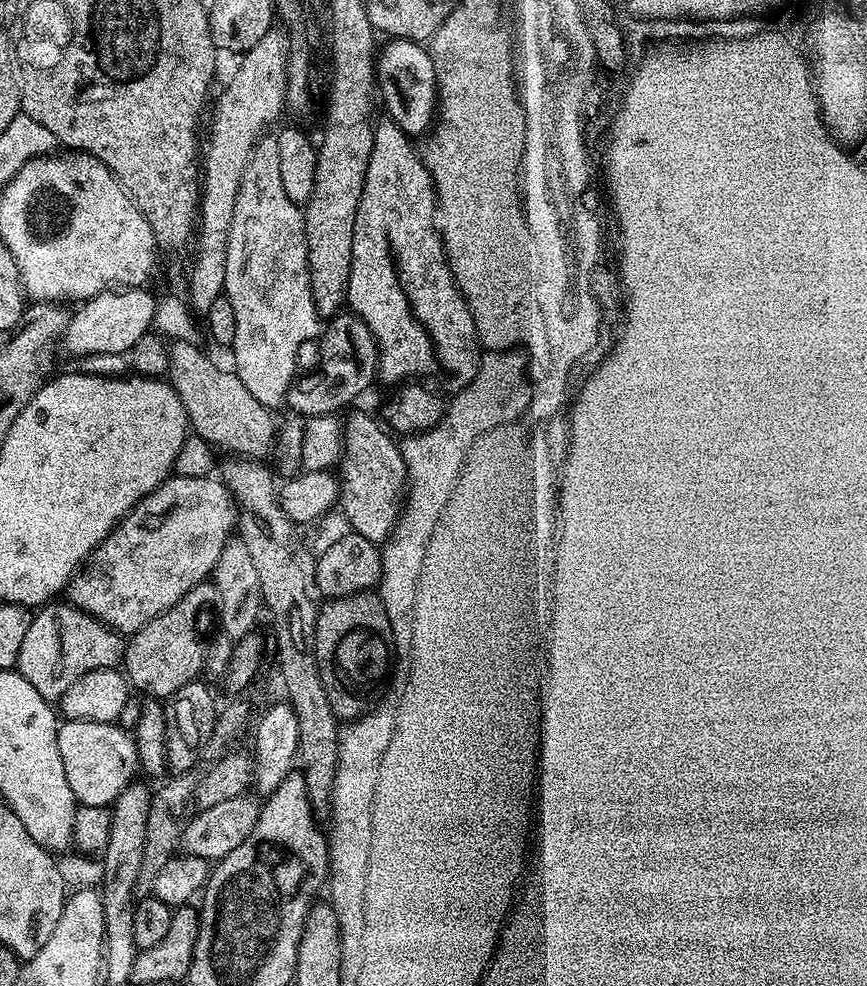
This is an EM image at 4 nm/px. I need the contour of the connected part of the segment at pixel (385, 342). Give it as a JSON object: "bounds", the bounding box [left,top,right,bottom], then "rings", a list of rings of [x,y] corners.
{"bounds":[346,240,468,396],"rings":[[[360,240],[360,256],[356,256],[356,242],[351,246],[351,272],[347,288],[346,302],[349,309],[360,316],[367,328],[374,334],[377,344],[377,377],[386,384],[401,385],[419,379],[418,376],[440,375],[440,386],[453,396],[467,386],[468,381],[456,379],[453,371],[446,363],[439,363],[435,353],[437,341],[424,320],[414,318],[414,309],[408,299],[408,292],[400,284],[398,277],[400,268],[396,268],[396,260],[392,261],[392,248],[384,248],[384,256],[380,256],[380,248],[372,244],[372,248],[364,248],[364,240]]]}

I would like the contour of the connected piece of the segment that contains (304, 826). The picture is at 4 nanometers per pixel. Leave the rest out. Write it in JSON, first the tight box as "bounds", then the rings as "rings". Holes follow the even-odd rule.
{"bounds":[215,770,320,868],"rings":[[[293,770],[282,779],[275,792],[266,797],[266,803],[272,808],[264,808],[254,822],[249,837],[239,843],[226,858],[215,861],[217,868],[308,868],[308,847],[320,832],[316,820],[308,807],[314,801],[309,796],[306,778],[300,770]],[[276,808],[284,808],[279,812]]]}

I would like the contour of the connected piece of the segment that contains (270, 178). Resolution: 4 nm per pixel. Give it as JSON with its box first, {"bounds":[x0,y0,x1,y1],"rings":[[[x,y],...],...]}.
{"bounds":[223,134,322,410],"rings":[[[264,134],[256,141],[252,156],[245,167],[234,202],[233,222],[230,226],[228,249],[226,250],[226,276],[223,295],[227,296],[230,306],[234,306],[234,342],[230,346],[234,371],[262,402],[272,410],[275,404],[283,405],[294,377],[297,375],[296,359],[300,347],[307,340],[315,341],[322,332],[322,318],[316,313],[314,298],[310,290],[308,273],[308,247],[301,205],[290,202],[286,189],[282,187],[282,173],[278,162],[278,142],[275,135]]]}

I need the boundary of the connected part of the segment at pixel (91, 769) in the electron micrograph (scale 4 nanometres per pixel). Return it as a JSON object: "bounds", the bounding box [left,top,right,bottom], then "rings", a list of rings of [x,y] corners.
{"bounds":[56,720,138,806],"rings":[[[67,720],[56,729],[58,734],[58,754],[62,754],[62,767],[66,770],[66,782],[74,790],[77,801],[86,806],[112,806],[125,787],[138,772],[136,746],[133,737],[120,728],[119,724],[92,720]]]}

